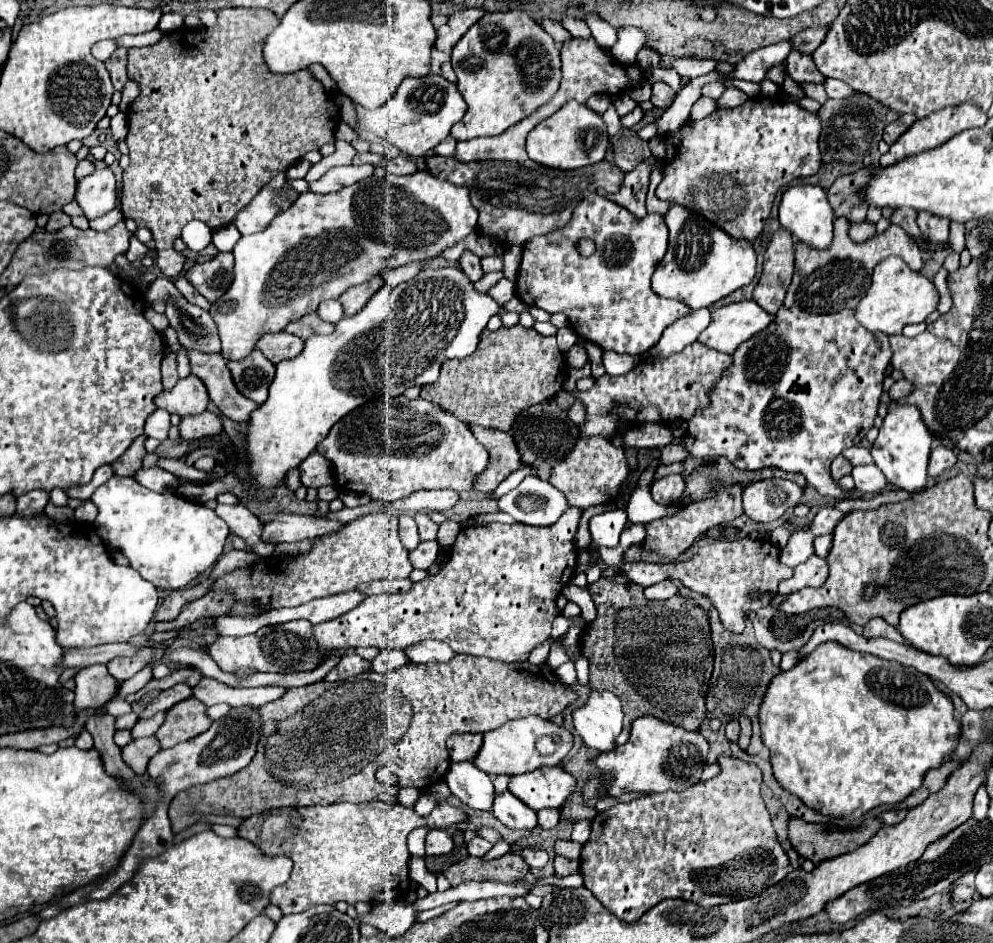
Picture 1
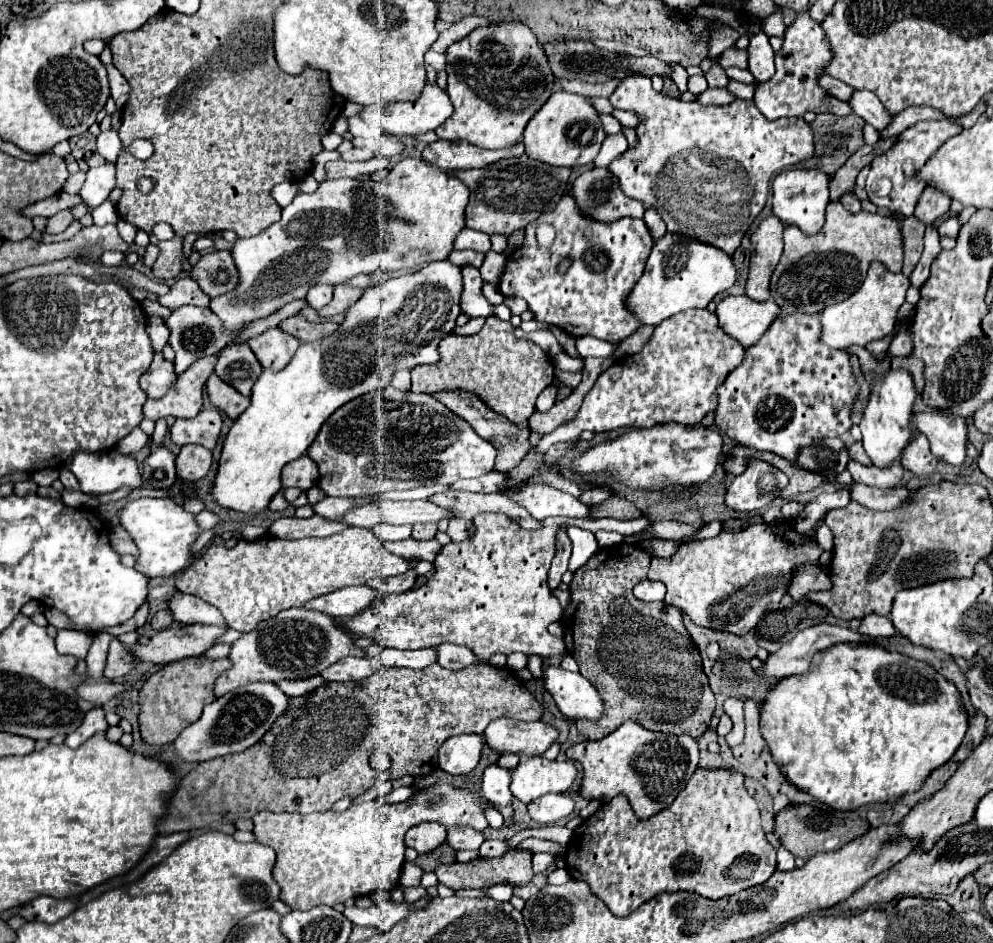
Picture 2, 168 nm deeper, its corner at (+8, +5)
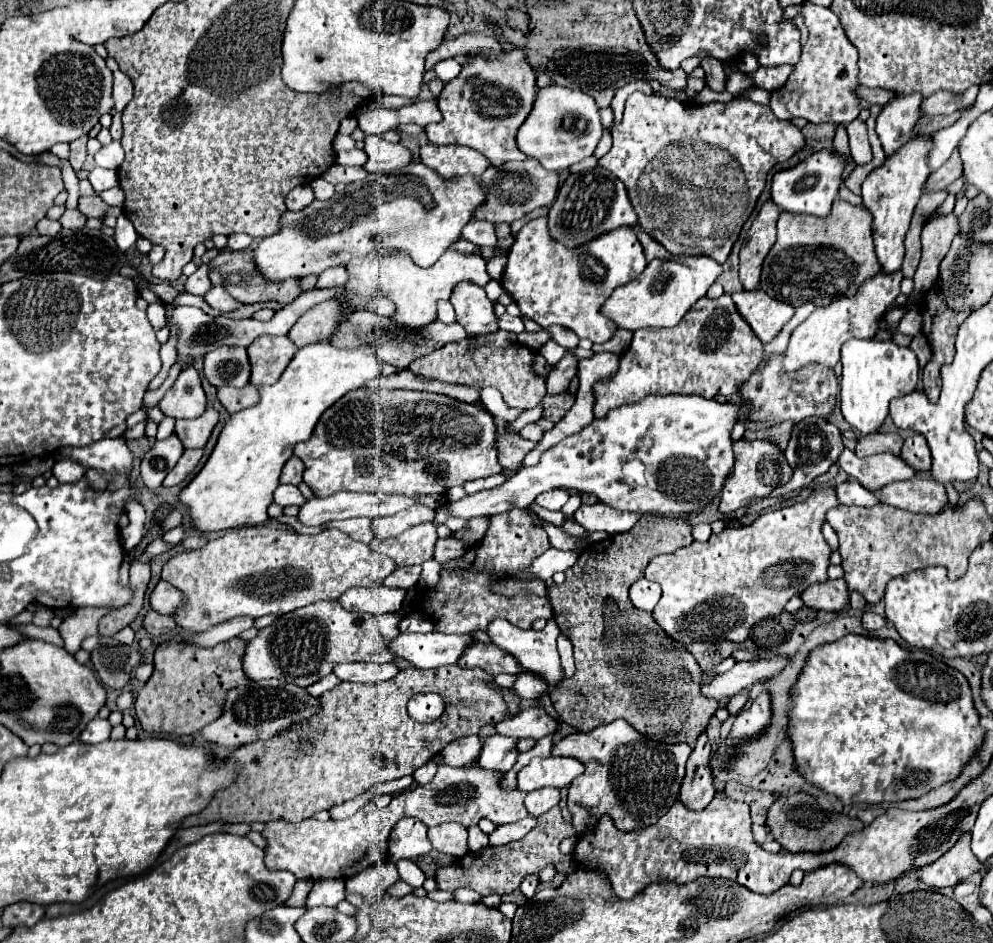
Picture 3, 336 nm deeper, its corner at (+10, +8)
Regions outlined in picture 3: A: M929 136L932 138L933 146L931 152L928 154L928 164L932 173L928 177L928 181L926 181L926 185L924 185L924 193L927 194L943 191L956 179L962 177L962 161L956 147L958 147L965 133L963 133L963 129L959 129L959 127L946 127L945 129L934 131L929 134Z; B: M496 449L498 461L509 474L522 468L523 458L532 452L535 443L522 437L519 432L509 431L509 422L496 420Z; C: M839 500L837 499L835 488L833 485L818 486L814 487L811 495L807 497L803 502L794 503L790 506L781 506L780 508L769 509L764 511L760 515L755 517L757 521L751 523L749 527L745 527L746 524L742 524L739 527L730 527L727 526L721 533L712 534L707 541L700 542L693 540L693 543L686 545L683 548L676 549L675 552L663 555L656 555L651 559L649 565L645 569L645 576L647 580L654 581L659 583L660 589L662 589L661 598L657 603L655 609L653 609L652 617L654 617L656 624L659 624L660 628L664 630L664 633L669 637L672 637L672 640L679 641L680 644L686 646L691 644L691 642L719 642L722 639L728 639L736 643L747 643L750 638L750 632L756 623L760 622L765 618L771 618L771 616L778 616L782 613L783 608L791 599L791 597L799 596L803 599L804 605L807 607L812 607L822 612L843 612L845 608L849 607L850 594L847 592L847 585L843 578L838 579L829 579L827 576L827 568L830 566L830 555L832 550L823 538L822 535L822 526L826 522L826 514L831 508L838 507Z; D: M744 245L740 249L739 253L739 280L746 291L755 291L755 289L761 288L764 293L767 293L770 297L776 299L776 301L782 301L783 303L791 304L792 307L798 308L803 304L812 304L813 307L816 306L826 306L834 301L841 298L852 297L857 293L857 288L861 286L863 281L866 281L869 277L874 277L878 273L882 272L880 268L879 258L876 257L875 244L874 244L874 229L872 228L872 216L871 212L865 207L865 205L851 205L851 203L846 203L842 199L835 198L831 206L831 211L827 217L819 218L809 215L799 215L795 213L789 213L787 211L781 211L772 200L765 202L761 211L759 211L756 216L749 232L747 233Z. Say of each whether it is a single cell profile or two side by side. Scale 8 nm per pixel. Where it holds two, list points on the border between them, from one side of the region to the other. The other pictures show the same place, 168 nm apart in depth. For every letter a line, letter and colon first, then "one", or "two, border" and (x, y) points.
A: two, border (955, 150), (941, 166), (932, 172)
B: one
C: two, border (828, 578), (807, 586), (798, 595)
D: two, border (782, 212), (776, 220), (774, 242), (761, 266), (760, 287)

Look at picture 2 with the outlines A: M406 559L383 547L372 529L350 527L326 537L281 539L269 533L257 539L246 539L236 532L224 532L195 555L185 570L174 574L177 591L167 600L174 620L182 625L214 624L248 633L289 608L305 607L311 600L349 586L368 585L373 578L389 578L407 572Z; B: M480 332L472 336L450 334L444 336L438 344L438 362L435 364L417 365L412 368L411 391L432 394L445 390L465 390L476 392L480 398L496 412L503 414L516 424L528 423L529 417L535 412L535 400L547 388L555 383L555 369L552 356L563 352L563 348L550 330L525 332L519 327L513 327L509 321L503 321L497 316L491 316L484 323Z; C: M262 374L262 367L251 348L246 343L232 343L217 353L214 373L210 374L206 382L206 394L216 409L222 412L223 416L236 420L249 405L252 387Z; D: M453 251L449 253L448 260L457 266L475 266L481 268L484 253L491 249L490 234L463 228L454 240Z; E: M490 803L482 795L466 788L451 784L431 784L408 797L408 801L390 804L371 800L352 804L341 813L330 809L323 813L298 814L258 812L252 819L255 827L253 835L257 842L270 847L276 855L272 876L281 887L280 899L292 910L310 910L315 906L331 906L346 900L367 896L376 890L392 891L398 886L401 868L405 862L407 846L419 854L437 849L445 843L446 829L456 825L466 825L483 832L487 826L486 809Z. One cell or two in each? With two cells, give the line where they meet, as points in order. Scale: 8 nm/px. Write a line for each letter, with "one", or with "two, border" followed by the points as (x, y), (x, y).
A: two, border (177, 591), (190, 593), (212, 604), (221, 614), (228, 627)
B: two, border (514, 327), (512, 330), (514, 335), (533, 341), (551, 358)
C: two, border (213, 373), (232, 385), (242, 395), (249, 397)
D: two, border (454, 249), (470, 248), (483, 253)
E: two, border (446, 828), (436, 821), (425, 821), (413, 825), (403, 836), (406, 846)

